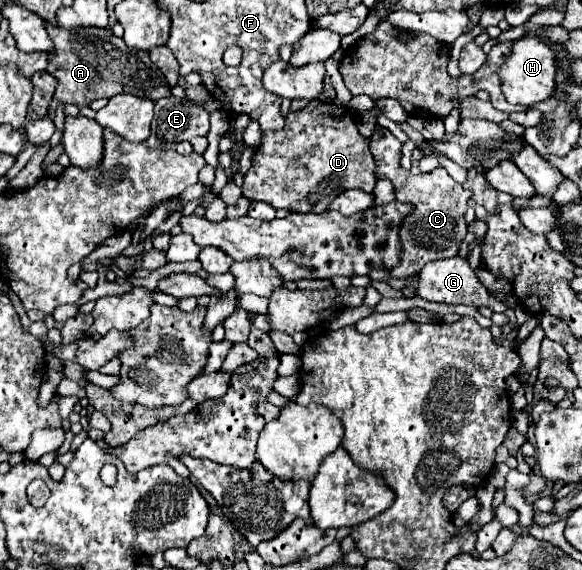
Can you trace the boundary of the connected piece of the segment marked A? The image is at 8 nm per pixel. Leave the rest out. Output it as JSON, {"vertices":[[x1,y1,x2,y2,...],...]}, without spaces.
{"vertices":[[45,22,45,30,53,40,53,52,49,52,47,72,57,78,57,90,53,94,49,118,55,116,57,104,75,104,83,108,97,98,113,98,123,92,151,100,159,100,171,94,167,80,149,60,149,54,145,50,129,48,123,38,117,38,109,28,87,26,65,30,61,26]]}

